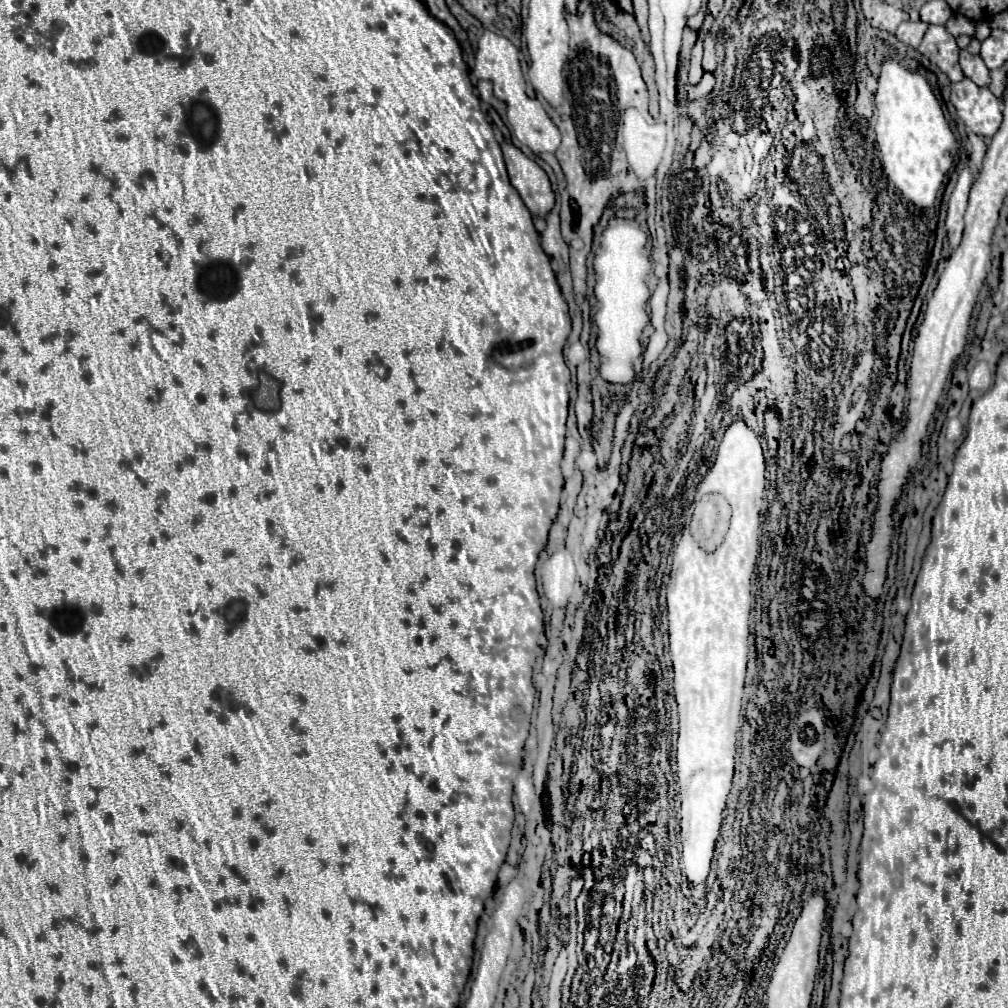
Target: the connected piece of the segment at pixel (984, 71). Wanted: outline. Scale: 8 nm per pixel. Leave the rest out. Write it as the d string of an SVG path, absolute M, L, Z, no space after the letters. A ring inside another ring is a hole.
M960 51L960 67L968 79L972 79L980 87L988 87L990 71L984 65L980 55L970 55L968 51Z

